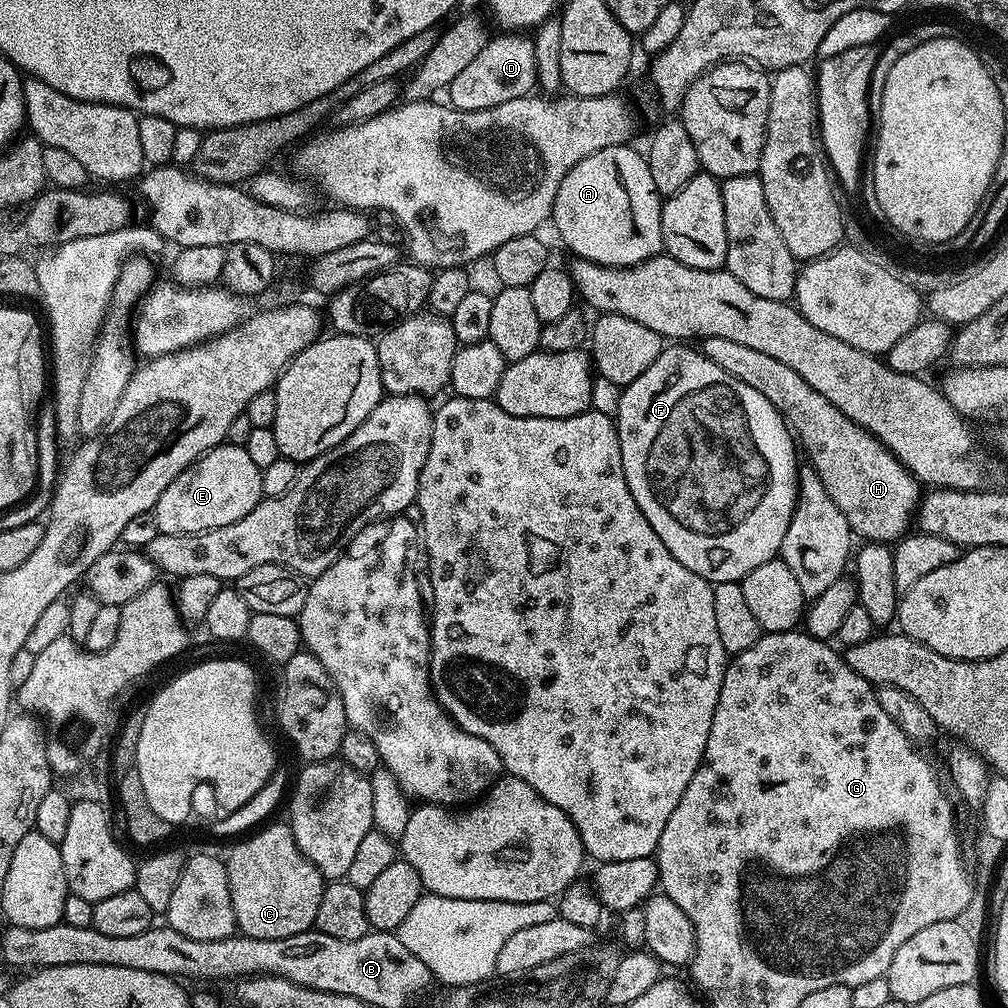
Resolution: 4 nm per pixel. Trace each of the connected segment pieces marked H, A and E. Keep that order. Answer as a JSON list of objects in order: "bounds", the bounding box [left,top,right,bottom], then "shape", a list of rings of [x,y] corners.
[{"bounds":[702,336,922,542],"shape":[[[705,336],[702,340],[702,351],[714,366],[722,366],[726,374],[734,374],[738,382],[746,382],[746,386],[754,386],[758,394],[762,394],[767,400],[775,406],[784,417],[785,421],[794,429],[795,435],[808,447],[808,454],[812,458],[810,466],[822,478],[822,484],[826,486],[826,492],[830,498],[834,498],[834,506],[842,510],[842,515],[846,522],[850,522],[853,533],[857,537],[861,536],[864,542],[895,542],[905,535],[913,527],[916,510],[920,506],[922,499],[922,485],[919,480],[913,476],[902,461],[874,434],[870,434],[862,426],[855,424],[830,398],[822,398],[814,386],[810,386],[790,366],[778,362],[778,358],[770,358],[770,354],[761,354],[758,350],[753,350],[751,346],[742,346],[739,342],[730,342],[730,338],[714,338]]]},{"bounds":[550,144,664,268],"shape":[[[611,144],[606,150],[582,158],[582,162],[562,178],[562,186],[558,186],[558,194],[552,203],[550,224],[556,227],[561,242],[573,252],[573,257],[611,268],[629,268],[664,252],[661,203],[662,197],[654,186],[645,153],[635,152],[628,144]]]},{"bounds":[154,442,263,536],"shape":[[[225,442],[182,470],[182,474],[162,490],[154,515],[160,533],[181,536],[230,526],[230,522],[246,518],[246,514],[250,514],[250,510],[254,510],[263,499],[261,468],[254,466],[243,446]]]}]

